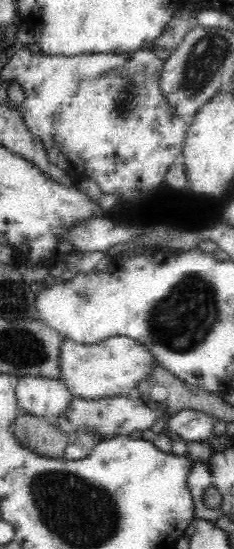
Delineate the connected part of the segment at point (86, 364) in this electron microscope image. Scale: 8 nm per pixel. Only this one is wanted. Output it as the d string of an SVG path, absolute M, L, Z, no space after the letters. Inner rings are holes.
M113 336L90 344L62 339L61 344L57 366L61 369L61 380L73 397L91 400L133 395L141 380L152 378L153 372L160 370L153 354L129 337Z

